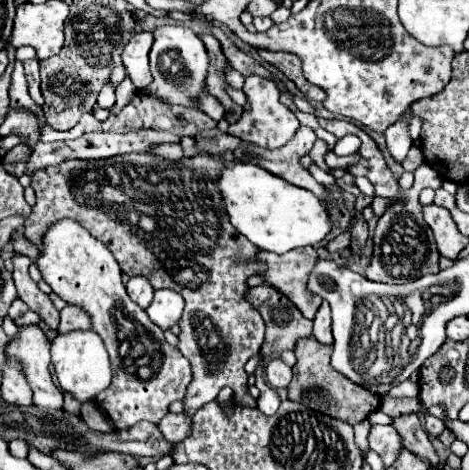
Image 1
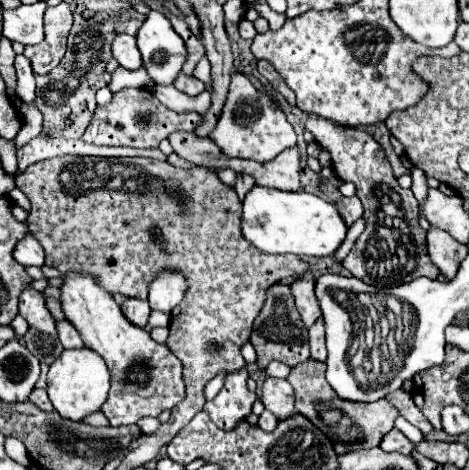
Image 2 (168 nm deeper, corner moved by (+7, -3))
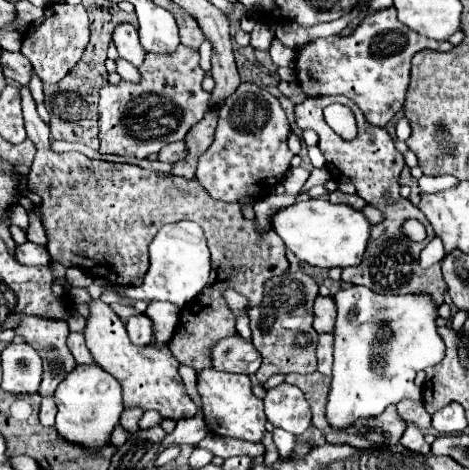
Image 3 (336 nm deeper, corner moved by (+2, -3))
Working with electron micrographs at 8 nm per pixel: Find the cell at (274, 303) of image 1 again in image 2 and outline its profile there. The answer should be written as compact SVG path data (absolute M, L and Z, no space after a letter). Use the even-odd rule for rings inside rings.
M276 282L266 292L266 302L254 320L254 338L250 338L256 354L258 354L258 368L266 368L268 362L280 360L288 366L296 366L310 358L308 350L308 328L300 320L300 314L292 302L292 294L288 294L288 284Z

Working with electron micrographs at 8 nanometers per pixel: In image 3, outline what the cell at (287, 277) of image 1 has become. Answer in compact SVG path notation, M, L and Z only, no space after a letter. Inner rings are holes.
M319 296L319 298L315 300L313 314L315 314L313 328L315 328L319 334L323 334L323 332L333 334L333 326L335 326L335 318L337 318L337 308L335 308L333 298Z

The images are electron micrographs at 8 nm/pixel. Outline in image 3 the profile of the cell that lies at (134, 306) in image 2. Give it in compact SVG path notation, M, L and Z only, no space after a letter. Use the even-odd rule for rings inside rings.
M147 314L131 316L125 326L127 326L129 340L131 340L135 346L149 346L153 332L151 332L151 320L147 318Z

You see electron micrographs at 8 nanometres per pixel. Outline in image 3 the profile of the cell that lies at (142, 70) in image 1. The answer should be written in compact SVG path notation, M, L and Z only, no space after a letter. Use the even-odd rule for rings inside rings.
M127 22L117 24L113 30L113 42L115 42L121 58L131 62L133 66L141 64L145 50L139 44L139 34L137 34L137 28L133 24L127 24Z

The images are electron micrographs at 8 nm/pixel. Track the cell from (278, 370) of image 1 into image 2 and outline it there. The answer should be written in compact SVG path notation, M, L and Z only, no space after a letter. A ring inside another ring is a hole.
M268 376L264 380L260 400L264 402L266 410L270 410L280 420L288 418L296 412L296 408L294 408L294 390L288 384L288 380Z

